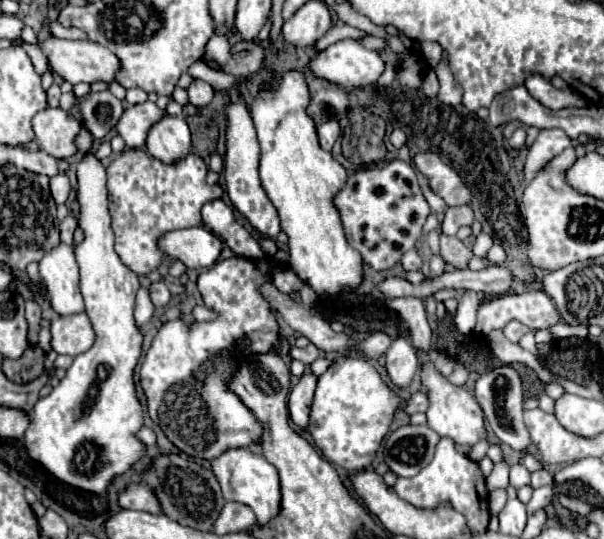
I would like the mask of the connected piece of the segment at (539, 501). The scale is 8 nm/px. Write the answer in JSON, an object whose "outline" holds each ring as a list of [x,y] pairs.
{"outline":[[[540,487],[540,489],[534,489],[532,493],[532,499],[528,501],[528,513],[534,513],[536,509],[544,509],[546,505],[550,503],[548,499],[548,487]]]}

